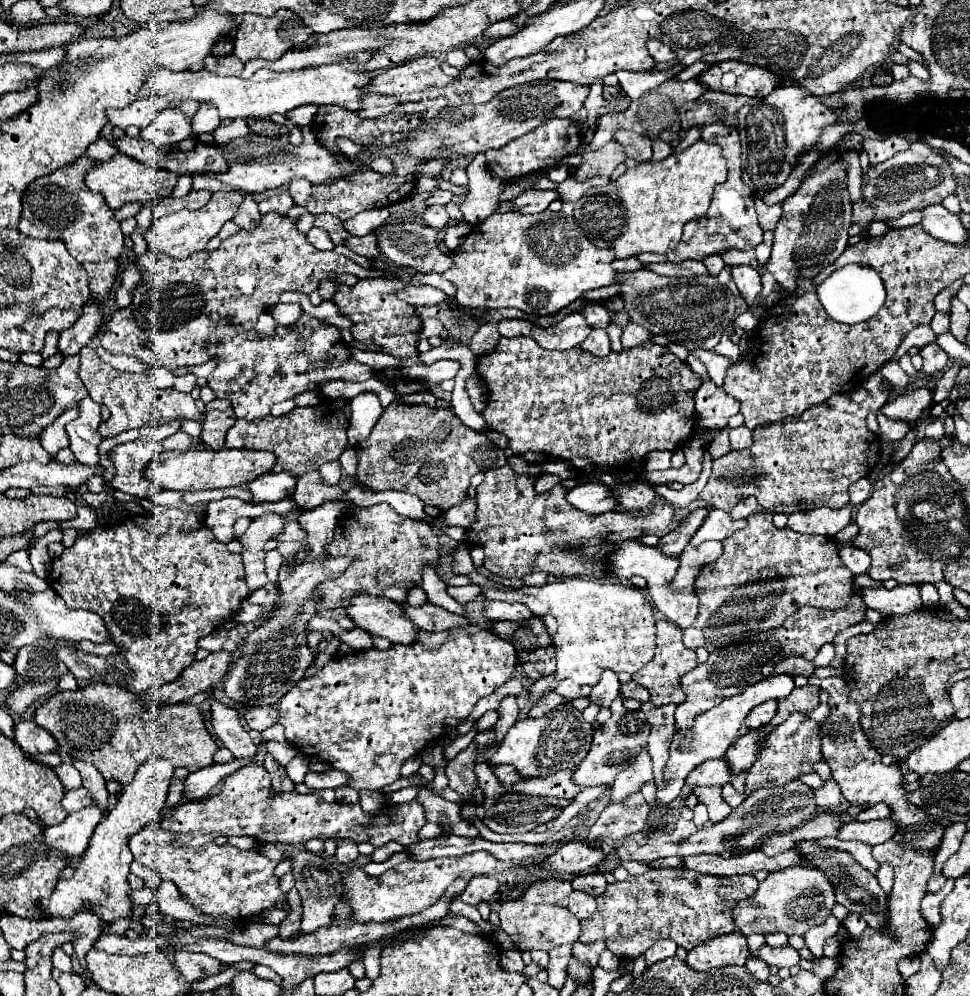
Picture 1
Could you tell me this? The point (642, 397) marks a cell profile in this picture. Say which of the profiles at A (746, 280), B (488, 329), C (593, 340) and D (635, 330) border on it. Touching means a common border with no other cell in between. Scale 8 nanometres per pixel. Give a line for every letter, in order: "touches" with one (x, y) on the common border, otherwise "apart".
A: apart
B: touches (490, 351)
C: touches (592, 353)
D: touches (637, 345)

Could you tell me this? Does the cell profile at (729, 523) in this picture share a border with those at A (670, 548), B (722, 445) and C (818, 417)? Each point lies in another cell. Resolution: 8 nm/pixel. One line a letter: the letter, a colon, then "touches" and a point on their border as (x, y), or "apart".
A: touches (700, 525)
B: apart
C: touches (721, 509)

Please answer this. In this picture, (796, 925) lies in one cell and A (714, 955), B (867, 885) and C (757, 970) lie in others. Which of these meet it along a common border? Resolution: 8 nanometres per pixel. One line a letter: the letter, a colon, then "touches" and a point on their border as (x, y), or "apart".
A: touches (741, 932)
B: touches (825, 877)
C: apart

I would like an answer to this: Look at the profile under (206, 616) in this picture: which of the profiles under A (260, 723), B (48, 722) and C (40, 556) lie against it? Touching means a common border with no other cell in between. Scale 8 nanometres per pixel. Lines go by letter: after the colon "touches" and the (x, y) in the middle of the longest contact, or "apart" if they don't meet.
A: apart
B: touches (129, 688)
C: touches (49, 569)

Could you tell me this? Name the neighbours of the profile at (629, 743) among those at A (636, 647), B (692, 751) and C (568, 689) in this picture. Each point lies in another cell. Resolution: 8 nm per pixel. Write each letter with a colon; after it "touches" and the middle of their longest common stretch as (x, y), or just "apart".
A: apart
B: apart
C: apart

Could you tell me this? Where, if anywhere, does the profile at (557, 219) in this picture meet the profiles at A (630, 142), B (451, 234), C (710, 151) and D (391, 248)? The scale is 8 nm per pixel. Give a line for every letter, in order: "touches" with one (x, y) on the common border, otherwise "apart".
A: apart
B: touches (462, 239)
C: touches (589, 238)
D: touches (451, 266)

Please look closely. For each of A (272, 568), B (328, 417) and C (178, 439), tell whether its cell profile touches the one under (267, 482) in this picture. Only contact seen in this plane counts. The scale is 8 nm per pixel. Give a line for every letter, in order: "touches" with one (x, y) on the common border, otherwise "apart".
A: apart
B: touches (286, 472)
C: apart

